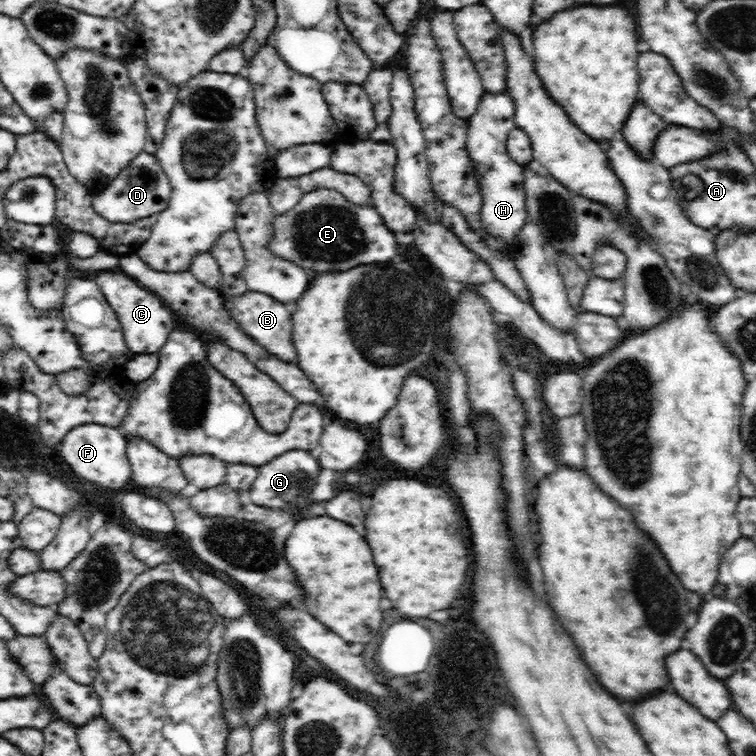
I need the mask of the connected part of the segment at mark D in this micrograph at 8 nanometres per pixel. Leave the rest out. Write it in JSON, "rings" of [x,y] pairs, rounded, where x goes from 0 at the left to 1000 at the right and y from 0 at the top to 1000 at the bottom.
{"rings":[[[185,201],[153,235],[148,237],[148,243],[123,257],[122,272],[143,294],[172,296],[217,279],[222,272],[226,251],[225,237],[218,231],[206,208],[194,201]]]}

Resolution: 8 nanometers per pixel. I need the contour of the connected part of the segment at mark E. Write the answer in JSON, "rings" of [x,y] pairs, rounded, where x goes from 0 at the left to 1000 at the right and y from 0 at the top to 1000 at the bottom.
{"rings":[[[431,249],[401,257],[388,276],[360,284],[358,300],[361,308],[353,328],[373,344],[397,349],[397,354],[413,357],[415,362],[455,360],[476,349],[513,347],[526,325],[520,307],[495,272],[466,270],[448,254]]]}

